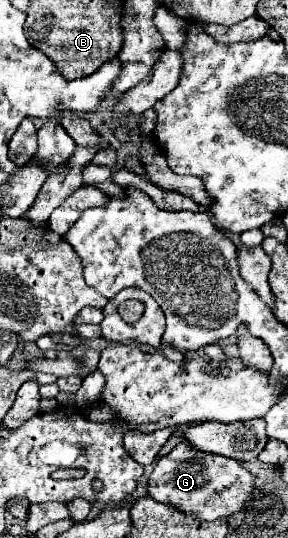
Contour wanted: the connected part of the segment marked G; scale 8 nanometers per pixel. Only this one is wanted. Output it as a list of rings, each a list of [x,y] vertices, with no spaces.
[[[180,443],[166,457],[158,459],[148,479],[148,495],[152,499],[174,505],[176,509],[196,515],[204,521],[216,521],[234,515],[250,499],[252,489],[254,479],[238,461],[196,451],[186,443]]]

